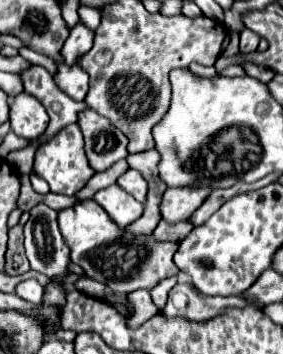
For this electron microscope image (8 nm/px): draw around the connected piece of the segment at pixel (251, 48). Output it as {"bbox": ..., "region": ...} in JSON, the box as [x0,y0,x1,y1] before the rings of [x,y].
{"bbox":[239,28,259,54],"region":[[[245,28],[245,30],[241,32],[239,50],[241,50],[243,54],[247,54],[247,52],[255,52],[255,50],[257,50],[257,44],[259,44],[259,36],[257,36],[253,30]]]}

